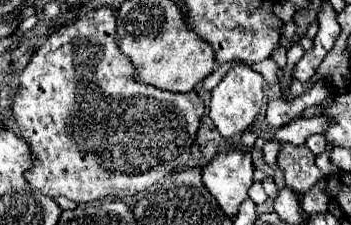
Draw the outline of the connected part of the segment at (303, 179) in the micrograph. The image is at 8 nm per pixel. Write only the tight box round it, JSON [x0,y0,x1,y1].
[277,143,323,193]

